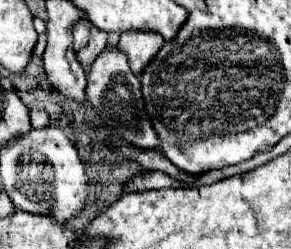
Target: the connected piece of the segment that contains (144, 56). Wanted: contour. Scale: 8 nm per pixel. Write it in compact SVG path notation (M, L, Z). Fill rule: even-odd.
M127 31L119 39L119 47L129 55L129 65L133 67L135 75L141 75L141 67L149 63L163 43L163 35L153 31Z

